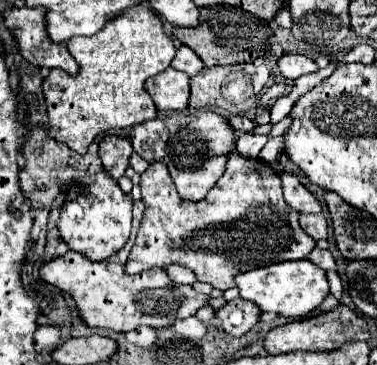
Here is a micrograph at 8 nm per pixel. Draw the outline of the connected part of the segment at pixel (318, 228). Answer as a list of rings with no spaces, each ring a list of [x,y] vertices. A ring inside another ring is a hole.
[[[319,213],[319,215],[301,215],[299,223],[301,223],[303,231],[307,235],[311,235],[315,241],[327,239],[327,221],[325,221],[323,213]]]

